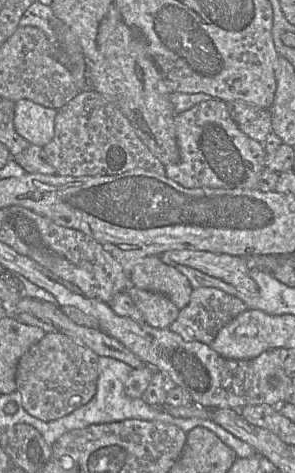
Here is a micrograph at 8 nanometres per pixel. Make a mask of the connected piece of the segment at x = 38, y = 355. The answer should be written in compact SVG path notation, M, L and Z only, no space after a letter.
M61 332L46 333L20 359L16 368L16 389L25 410L50 422L87 404L96 393L99 356Z

